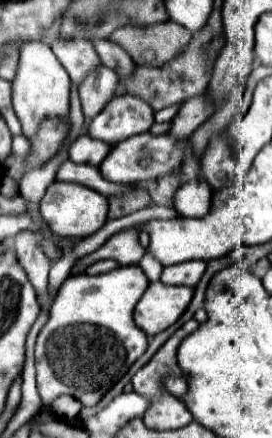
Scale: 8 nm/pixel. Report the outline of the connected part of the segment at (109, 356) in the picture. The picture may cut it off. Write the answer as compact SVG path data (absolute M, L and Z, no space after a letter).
M140 265L118 267L110 273L94 277L86 273L72 275L62 283L58 297L50 309L50 319L42 327L36 341L36 383L44 407L48 407L56 397L64 393L76 397L86 407L96 405L102 399L102 395L120 379L122 369L130 369L130 365L146 351L148 337L134 323L132 313L136 303L148 289L148 283L150 281Z

